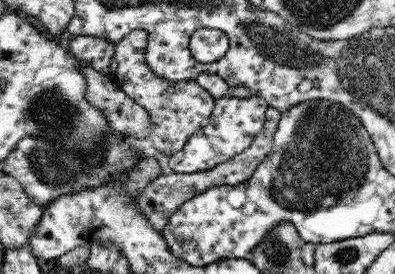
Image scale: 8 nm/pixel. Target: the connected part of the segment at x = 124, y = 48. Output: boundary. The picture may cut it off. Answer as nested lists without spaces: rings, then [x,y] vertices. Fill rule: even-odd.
[[[134,29],[119,40],[115,48],[117,69],[113,79],[136,104],[148,111],[151,122],[147,141],[149,149],[158,150],[169,157],[206,124],[215,107],[215,98],[195,80],[168,81],[159,77],[144,58],[147,38],[145,30]]]

